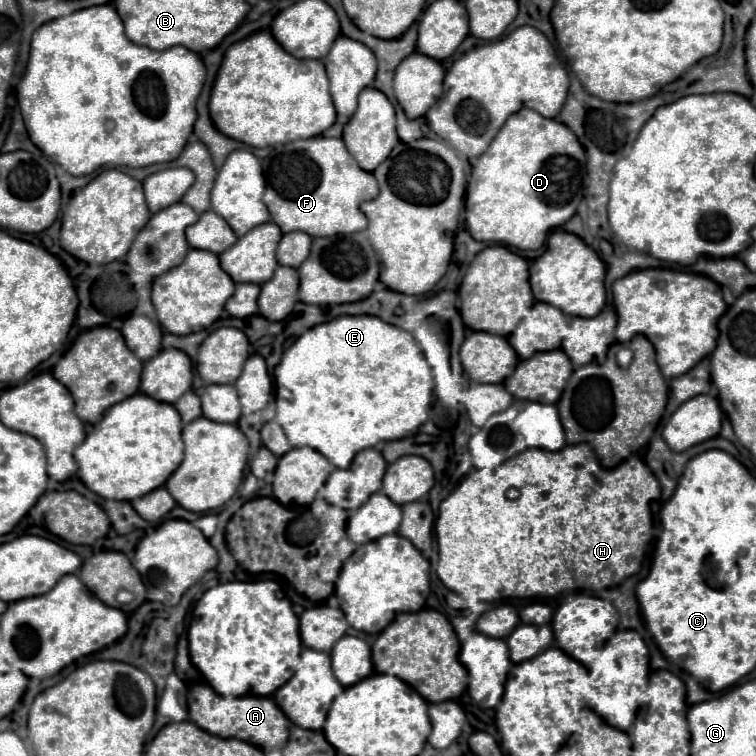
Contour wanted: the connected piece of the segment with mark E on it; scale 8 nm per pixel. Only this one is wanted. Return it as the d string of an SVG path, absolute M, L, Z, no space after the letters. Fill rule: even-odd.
M341 316L341 318L331 320L331 322L317 324L317 326L313 326L311 330L307 330L303 336L299 336L299 338L293 342L293 346L289 346L289 348L285 350L285 354L283 354L281 362L279 362L279 366L277 366L275 372L273 372L273 374L275 374L275 384L277 384L277 386L285 386L285 388L291 390L291 394L293 394L291 400L285 400L285 398L277 398L277 400L275 400L275 404L277 404L277 416L275 416L275 420L277 420L277 424L285 430L285 434L287 434L289 442L291 442L291 446L299 446L299 448L301 448L301 446L311 446L311 448L315 448L317 452L325 454L325 458L329 458L329 462L333 462L335 468L347 468L347 466L351 464L353 456L355 456L359 450L373 448L373 446L377 446L379 442L405 438L405 436L413 434L413 432L427 420L433 390L431 390L431 386L429 386L429 382L427 382L429 378L427 378L427 374L425 374L425 368L429 368L429 366L425 366L425 360L421 362L421 350L419 350L415 338L413 338L409 332L405 332L405 330L401 330L401 328L397 328L397 326L379 320L377 316Z

